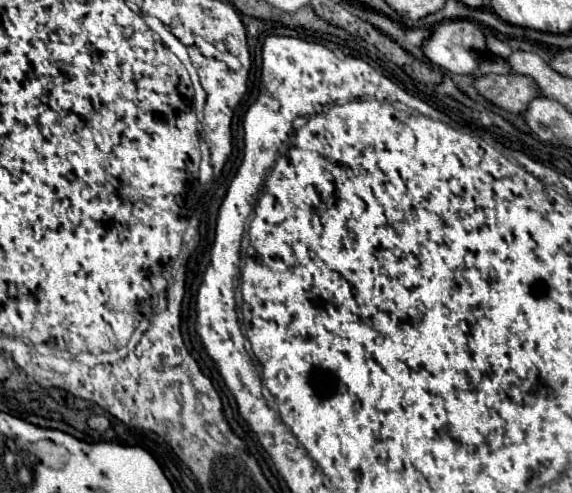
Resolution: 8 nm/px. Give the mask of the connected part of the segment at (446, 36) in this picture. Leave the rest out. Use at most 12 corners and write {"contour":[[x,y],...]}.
{"contour":[[472,21],[436,25],[422,49],[450,73],[472,75],[490,55]]}

